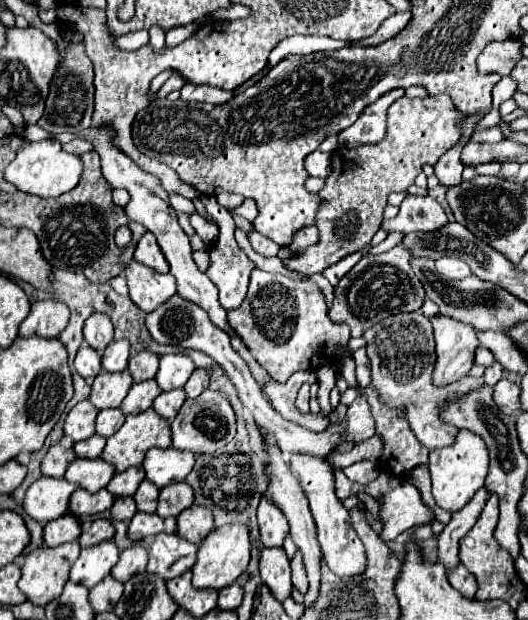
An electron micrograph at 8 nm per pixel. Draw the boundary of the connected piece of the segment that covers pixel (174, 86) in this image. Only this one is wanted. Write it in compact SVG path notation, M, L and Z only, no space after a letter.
M174 72L173 75L166 81L163 85L163 88L157 92L157 98L165 98L169 92L180 90L185 85L184 78L177 72Z

